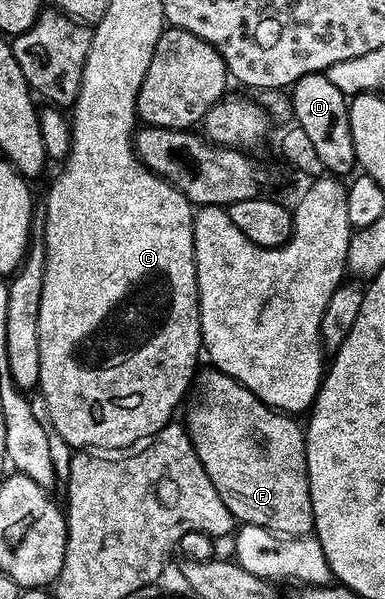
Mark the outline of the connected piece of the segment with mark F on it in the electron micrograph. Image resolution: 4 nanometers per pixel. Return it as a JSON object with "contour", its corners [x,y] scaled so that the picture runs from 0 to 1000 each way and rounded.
{"contour":[[[553,611],[527,613],[509,628],[509,654],[514,648],[514,663],[504,668],[504,676],[494,681],[494,701],[488,699],[488,720],[494,735],[504,740],[504,750],[514,760],[514,768],[530,778],[540,798],[551,798],[551,811],[571,825],[571,831],[592,845],[592,851],[608,860],[610,870],[629,875],[652,875],[691,881],[699,888],[717,888],[725,895],[745,898],[782,898],[803,895],[816,885],[816,860],[810,858],[810,831],[805,830],[805,793],[795,783],[795,731],[787,710],[771,708],[761,693],[699,681],[686,669],[665,664],[623,638],[613,638],[600,628],[584,628],[579,621],[566,619]]]}

